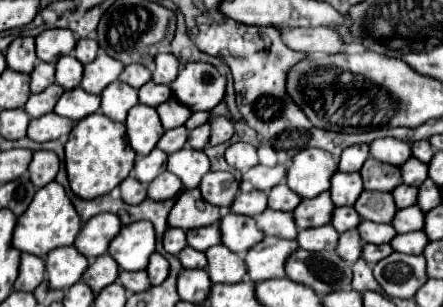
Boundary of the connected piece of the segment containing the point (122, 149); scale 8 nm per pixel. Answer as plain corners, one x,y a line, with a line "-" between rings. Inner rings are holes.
99,112
79,120
65,144
65,168
71,190
85,200
109,194
129,176
133,164
135,164
135,150
127,142
125,124
115,122

